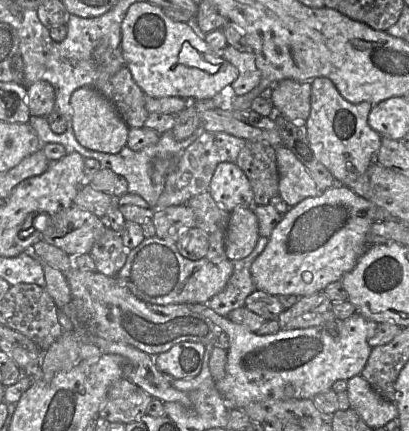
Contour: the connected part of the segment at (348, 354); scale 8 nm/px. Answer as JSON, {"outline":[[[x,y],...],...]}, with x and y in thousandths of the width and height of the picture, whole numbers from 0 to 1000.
{"outline":[[[465,705],[462,712],[465,719],[513,740],[557,777],[553,868],[545,879],[528,884],[528,900],[560,949],[594,949],[611,935],[660,926],[765,926],[775,914],[804,905],[817,886],[880,870],[910,812],[900,798],[900,784],[912,775],[922,754],[919,747],[902,745],[868,724],[846,742],[819,738],[819,747],[800,759],[685,763],[670,775],[636,777],[609,768],[589,752],[562,745],[550,733],[533,731],[504,705]]]}

